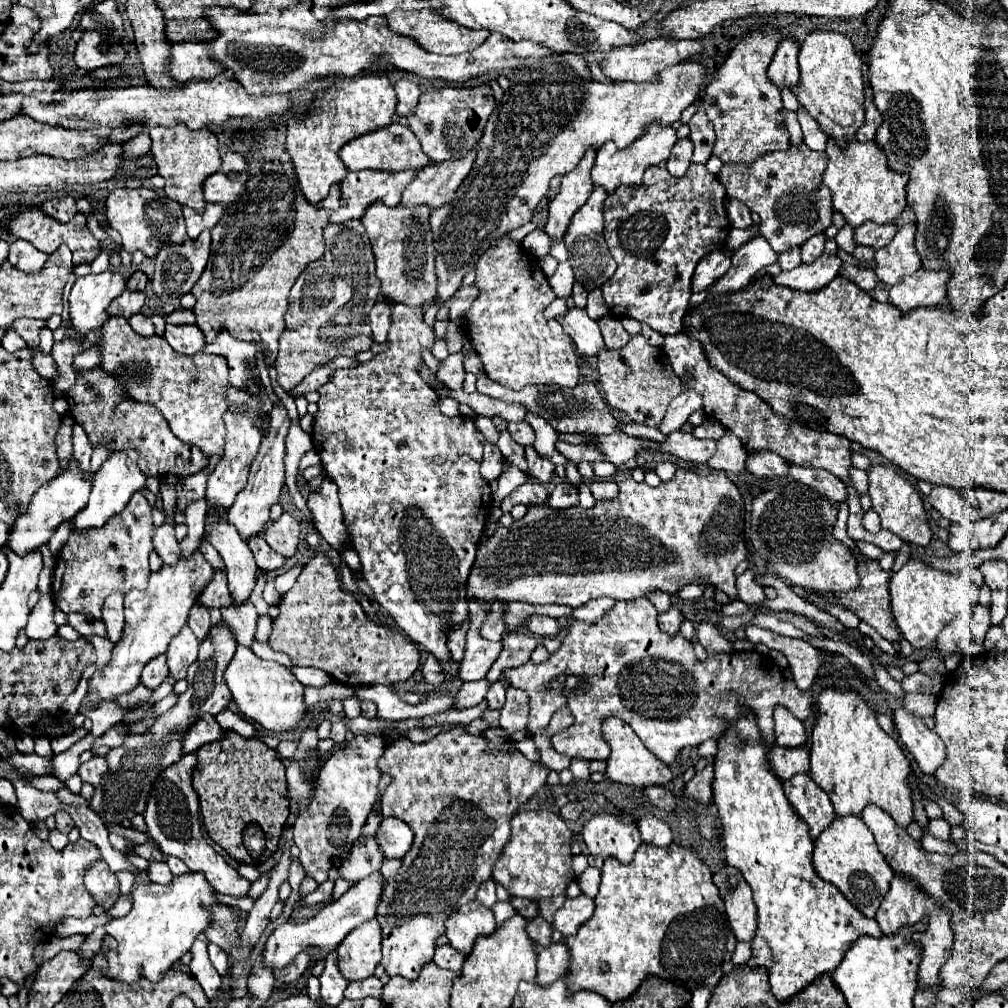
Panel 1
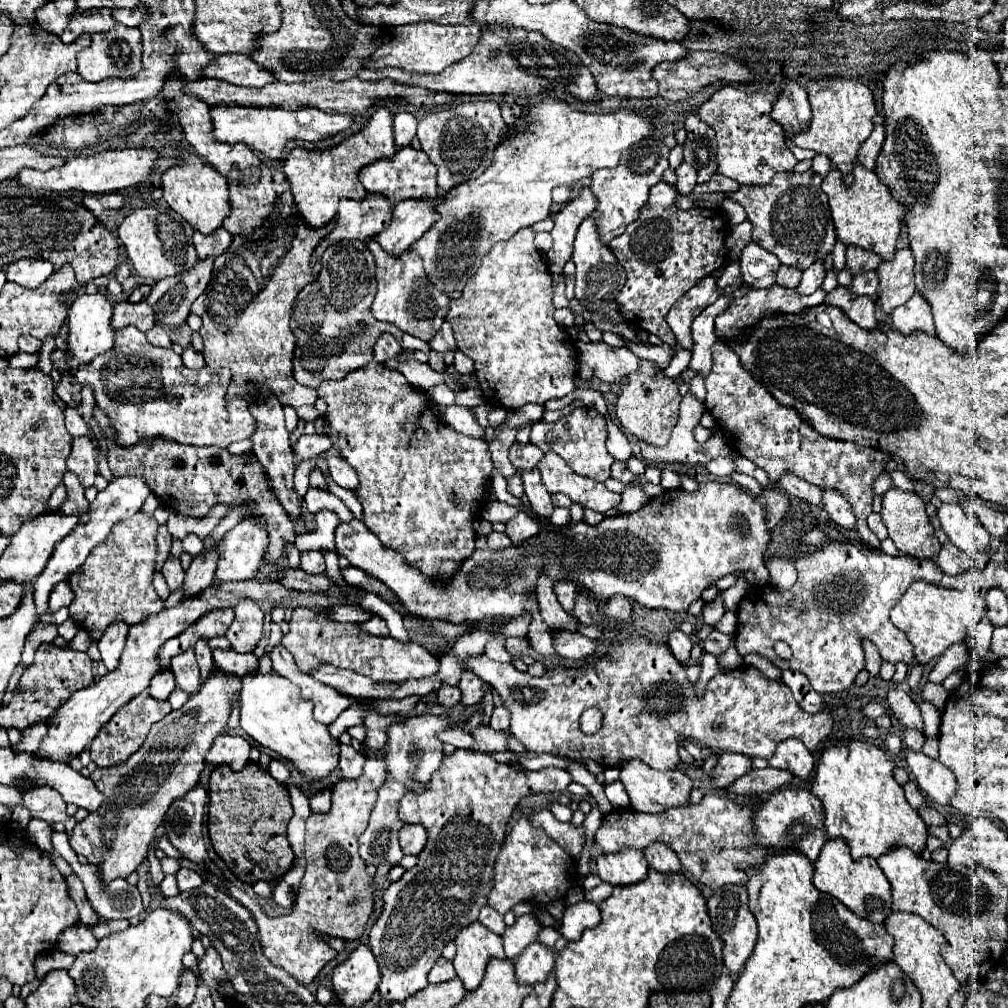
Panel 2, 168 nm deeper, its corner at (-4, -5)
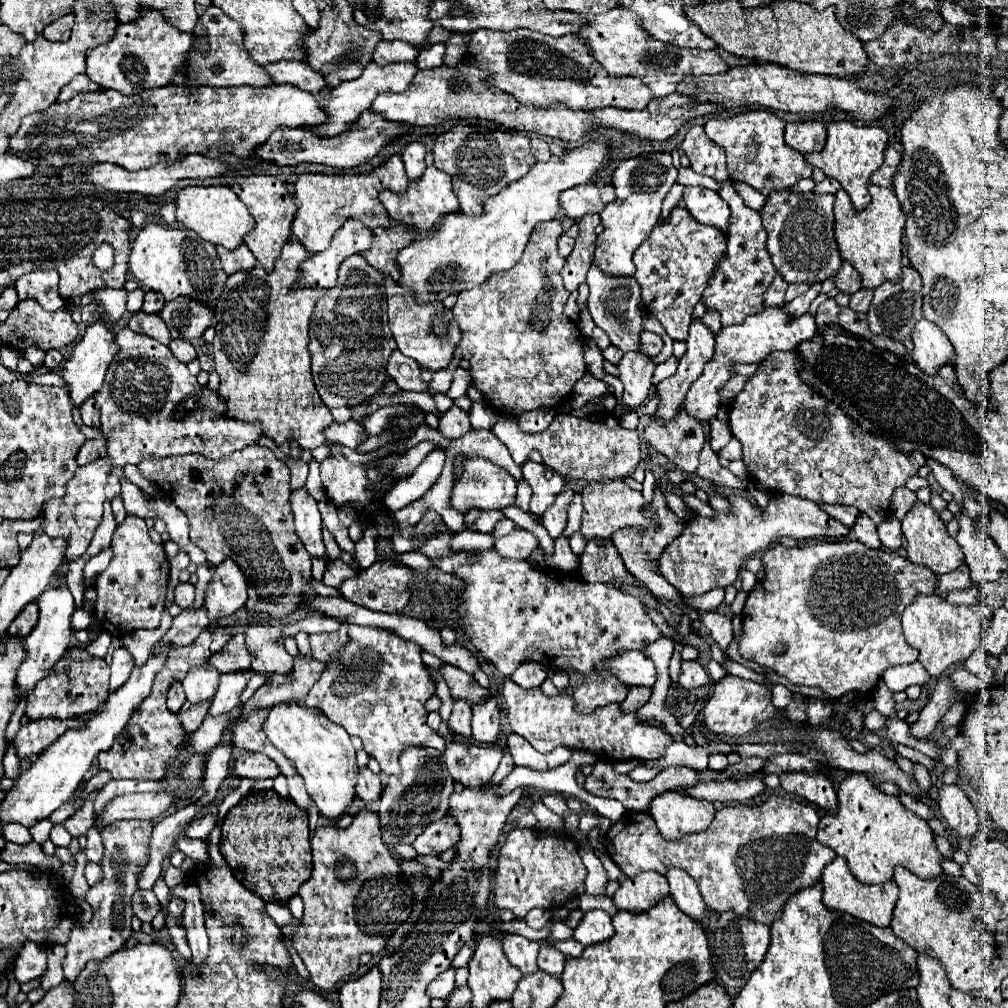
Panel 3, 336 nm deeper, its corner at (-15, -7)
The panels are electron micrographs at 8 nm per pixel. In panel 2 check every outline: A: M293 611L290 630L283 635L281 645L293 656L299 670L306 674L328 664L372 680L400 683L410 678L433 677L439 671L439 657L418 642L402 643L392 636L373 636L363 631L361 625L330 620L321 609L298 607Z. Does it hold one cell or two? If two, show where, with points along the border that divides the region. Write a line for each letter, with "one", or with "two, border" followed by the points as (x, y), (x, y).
A: one

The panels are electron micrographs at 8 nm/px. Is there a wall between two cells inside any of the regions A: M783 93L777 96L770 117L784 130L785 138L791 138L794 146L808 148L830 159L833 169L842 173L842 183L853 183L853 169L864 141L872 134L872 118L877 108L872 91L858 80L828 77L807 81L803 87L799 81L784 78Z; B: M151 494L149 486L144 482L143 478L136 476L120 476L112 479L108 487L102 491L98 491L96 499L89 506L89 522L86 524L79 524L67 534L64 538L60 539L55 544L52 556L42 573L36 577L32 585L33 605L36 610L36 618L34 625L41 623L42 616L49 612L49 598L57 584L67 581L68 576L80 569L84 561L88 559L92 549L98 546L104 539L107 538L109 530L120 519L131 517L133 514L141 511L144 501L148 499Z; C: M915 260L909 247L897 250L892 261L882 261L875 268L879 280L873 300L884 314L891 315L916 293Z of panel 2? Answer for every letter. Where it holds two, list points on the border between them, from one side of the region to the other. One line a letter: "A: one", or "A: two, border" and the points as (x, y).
A: two, border (805, 87), (810, 107), (809, 125), (805, 131), (799, 132), (792, 139)
B: one
C: one

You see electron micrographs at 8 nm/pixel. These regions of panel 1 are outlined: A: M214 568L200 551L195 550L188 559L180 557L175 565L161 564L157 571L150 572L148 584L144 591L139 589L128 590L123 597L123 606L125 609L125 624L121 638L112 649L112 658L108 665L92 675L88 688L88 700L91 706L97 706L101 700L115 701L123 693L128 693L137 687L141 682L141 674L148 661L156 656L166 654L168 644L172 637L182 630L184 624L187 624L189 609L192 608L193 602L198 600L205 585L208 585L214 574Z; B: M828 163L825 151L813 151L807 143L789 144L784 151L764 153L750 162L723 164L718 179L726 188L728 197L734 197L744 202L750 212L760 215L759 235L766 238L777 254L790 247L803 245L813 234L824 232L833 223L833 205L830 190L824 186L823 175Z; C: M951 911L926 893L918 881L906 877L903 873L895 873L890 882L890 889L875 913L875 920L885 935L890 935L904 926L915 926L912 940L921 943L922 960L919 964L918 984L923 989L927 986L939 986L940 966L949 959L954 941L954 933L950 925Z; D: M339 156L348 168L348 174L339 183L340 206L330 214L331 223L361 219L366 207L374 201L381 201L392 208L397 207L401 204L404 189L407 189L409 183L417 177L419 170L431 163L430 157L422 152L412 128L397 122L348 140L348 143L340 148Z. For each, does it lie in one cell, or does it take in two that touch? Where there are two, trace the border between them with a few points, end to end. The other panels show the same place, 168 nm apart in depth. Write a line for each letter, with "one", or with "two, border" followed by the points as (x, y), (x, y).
A: one
B: one
C: one
D: two, border (348, 170), (361, 170), (363, 168), (390, 171), (418, 170)

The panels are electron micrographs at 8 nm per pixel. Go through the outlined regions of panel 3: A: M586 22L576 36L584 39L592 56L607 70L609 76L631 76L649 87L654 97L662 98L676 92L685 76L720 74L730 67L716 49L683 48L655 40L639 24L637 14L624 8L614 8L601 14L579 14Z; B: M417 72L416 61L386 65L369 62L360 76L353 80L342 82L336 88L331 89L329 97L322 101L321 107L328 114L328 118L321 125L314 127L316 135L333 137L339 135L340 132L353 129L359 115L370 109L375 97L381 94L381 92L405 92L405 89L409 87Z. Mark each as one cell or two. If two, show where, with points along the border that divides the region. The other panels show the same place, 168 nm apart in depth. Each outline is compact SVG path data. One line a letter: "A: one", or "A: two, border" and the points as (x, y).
A: one
B: one

